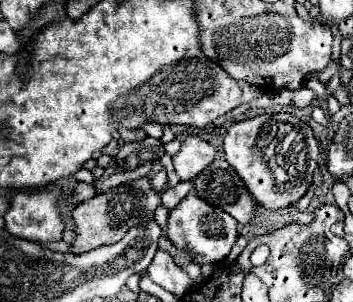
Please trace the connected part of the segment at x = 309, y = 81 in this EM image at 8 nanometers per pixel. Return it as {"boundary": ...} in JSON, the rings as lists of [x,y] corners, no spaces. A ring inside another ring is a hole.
{"boundary":[[[311,73],[311,75],[303,81],[303,89],[311,89],[313,93],[317,93],[317,95],[321,97],[321,95],[325,95],[327,85],[325,85],[319,77],[321,77],[321,73]]]}

